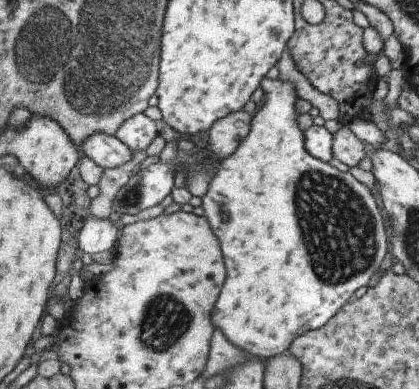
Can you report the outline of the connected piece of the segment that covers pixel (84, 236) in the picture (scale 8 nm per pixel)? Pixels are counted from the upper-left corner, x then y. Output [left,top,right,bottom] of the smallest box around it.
[77,214,119,255]

